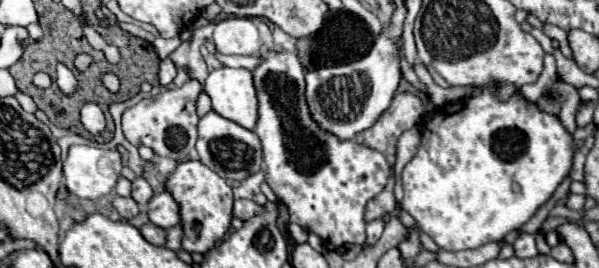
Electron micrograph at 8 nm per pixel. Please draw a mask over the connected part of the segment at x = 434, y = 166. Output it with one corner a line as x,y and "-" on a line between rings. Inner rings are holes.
484,87
480,97
440,107
424,125
420,147
402,171
402,209
418,221
420,229
428,233
440,249
478,249
518,231
552,197
556,187
570,173
572,155
574,139
566,133
558,117
540,111
518,93
508,101
498,101
494,89
-
514,181
522,187
520,193
512,191

